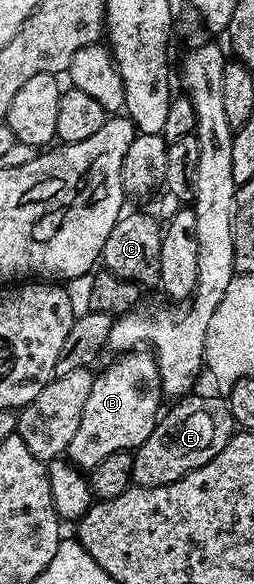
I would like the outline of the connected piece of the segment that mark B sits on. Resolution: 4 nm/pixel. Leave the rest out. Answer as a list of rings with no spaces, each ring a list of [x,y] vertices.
[[[136,348],[120,358],[123,358],[120,362],[95,374],[89,401],[85,403],[85,416],[81,416],[81,428],[77,428],[73,440],[69,440],[66,457],[84,472],[97,468],[97,464],[101,464],[105,456],[113,456],[113,452],[138,450],[145,440],[149,440],[161,414],[159,405],[165,398],[161,393],[163,381],[154,353]]]

